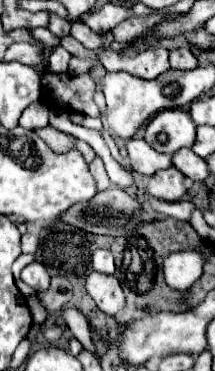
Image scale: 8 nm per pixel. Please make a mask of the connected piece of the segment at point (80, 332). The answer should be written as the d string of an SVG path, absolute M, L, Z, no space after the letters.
M70 307L70 309L62 309L60 317L64 319L66 327L74 333L74 337L86 349L90 349L96 355L96 349L94 349L94 343L92 343L92 335L90 335L90 327L88 327L88 319L84 317L84 313L80 309L76 309L76 307Z

